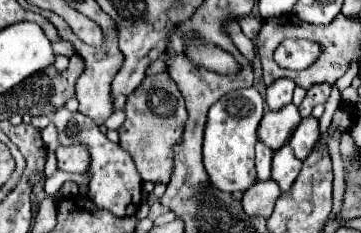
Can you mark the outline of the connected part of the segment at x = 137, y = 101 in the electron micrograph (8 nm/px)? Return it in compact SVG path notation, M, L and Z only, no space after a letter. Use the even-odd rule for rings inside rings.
M167 75L145 77L135 93L131 93L131 97L127 99L125 115L125 123L119 127L121 147L133 157L143 181L167 183L171 175L171 147L175 145L175 141L179 141L179 135L183 133L187 121L185 101L179 87Z

